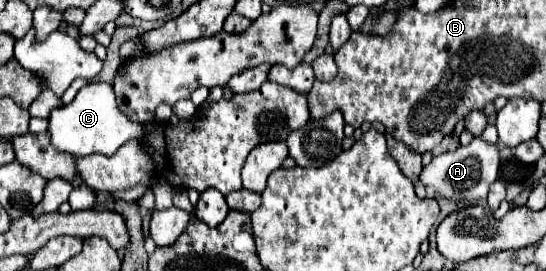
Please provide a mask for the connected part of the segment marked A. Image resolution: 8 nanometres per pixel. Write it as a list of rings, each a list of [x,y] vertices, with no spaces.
[[[474,137],[470,145],[460,145],[452,151],[444,151],[438,157],[432,159],[428,167],[424,167],[420,181],[426,185],[426,189],[440,193],[442,197],[468,197],[474,193],[474,199],[484,199],[488,195],[490,183],[498,179],[498,167],[500,167],[500,153],[496,143],[488,143],[482,137]]]

